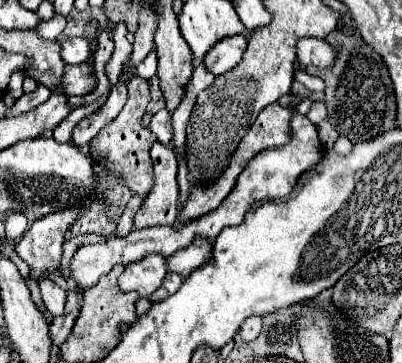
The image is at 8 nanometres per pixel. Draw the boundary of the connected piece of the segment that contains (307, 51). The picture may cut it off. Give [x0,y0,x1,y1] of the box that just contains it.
[297,39,335,69]

